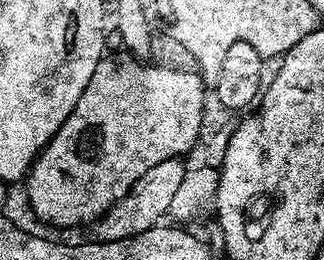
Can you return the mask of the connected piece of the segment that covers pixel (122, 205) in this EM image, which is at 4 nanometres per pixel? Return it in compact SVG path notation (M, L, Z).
M175 157L146 169L146 173L142 173L132 182L128 194L113 203L108 211L91 224L91 238L98 243L109 243L119 239L129 239L138 233L146 233L152 227L157 226L165 218L170 200L178 185L182 183L186 170L184 162L183 158Z

